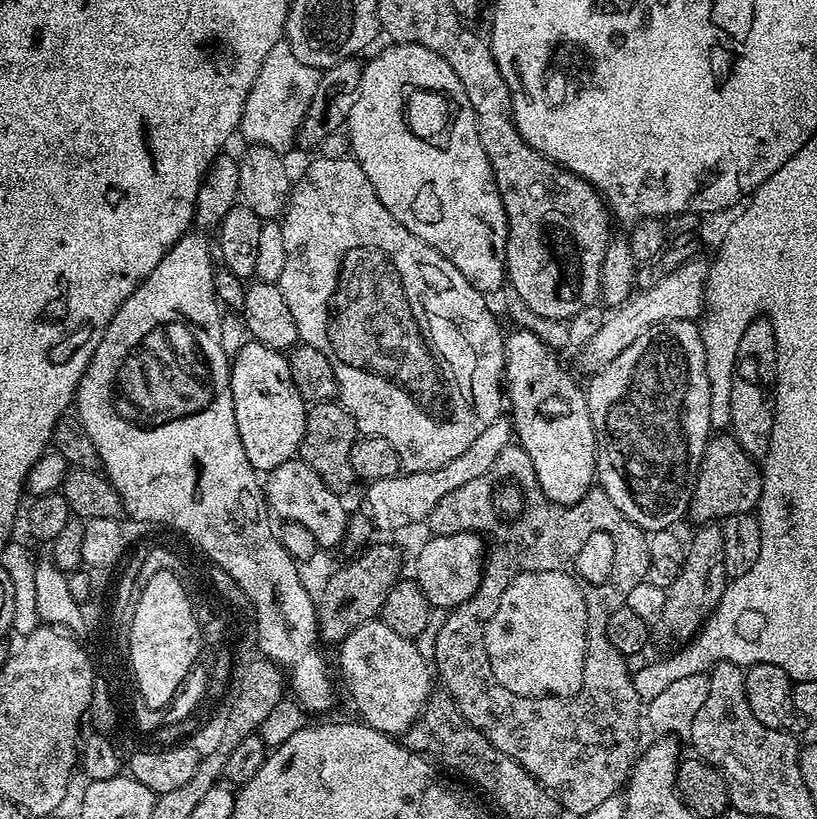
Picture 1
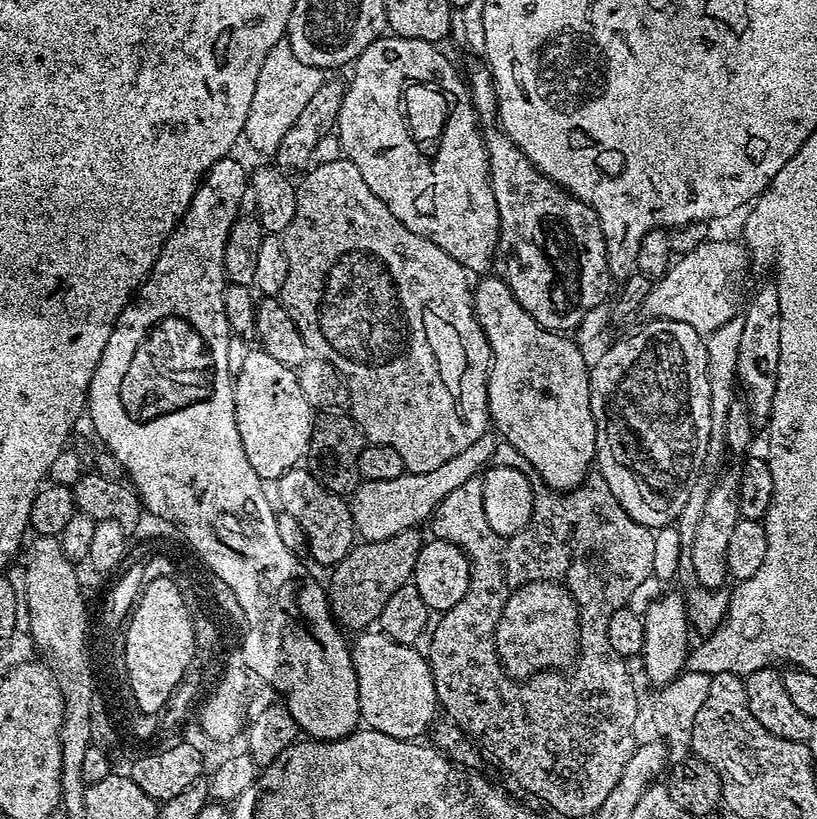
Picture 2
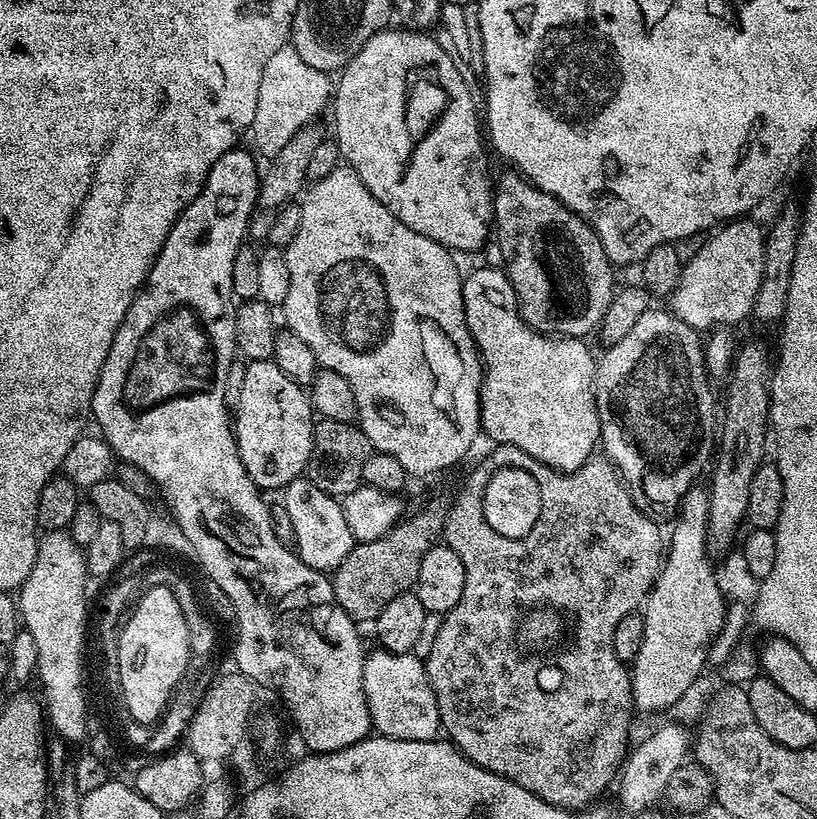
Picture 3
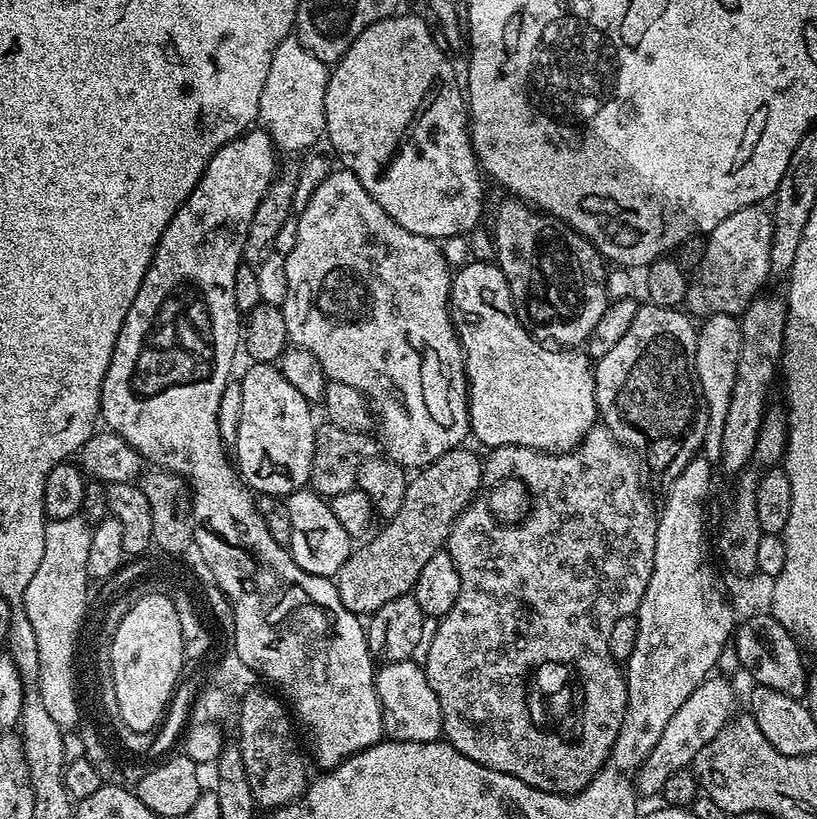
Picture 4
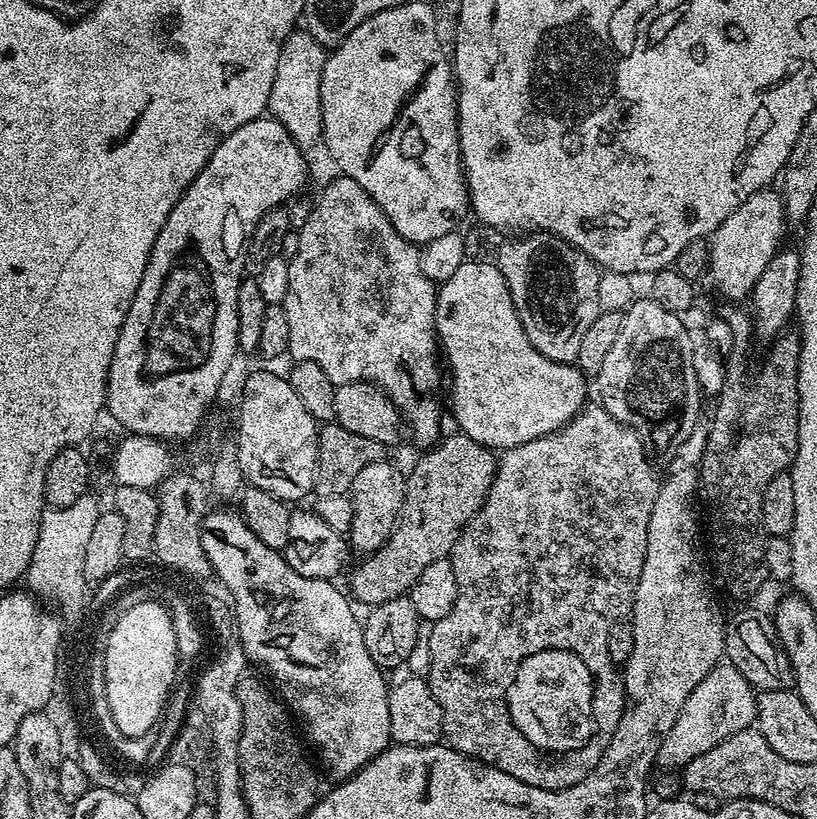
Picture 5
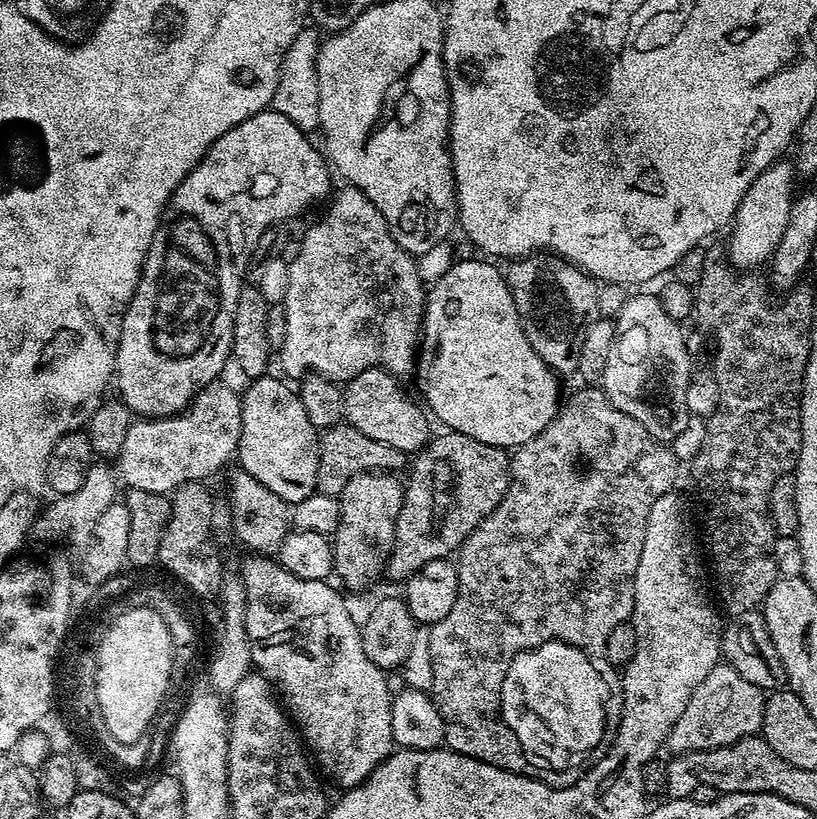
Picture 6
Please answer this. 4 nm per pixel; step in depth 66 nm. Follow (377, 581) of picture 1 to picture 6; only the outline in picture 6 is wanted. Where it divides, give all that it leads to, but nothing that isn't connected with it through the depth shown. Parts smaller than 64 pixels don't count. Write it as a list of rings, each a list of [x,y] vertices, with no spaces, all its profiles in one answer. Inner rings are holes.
[[[451,430],[445,436],[429,439],[427,445],[415,453],[412,473],[404,484],[404,501],[398,514],[398,522],[394,530],[394,546],[388,555],[386,576],[392,580],[407,581],[426,562],[443,560],[451,557],[460,547],[460,543],[483,522],[488,515],[502,502],[508,489],[510,479],[510,456],[498,446],[490,446],[486,442],[478,442],[478,438],[470,438],[461,432]]]

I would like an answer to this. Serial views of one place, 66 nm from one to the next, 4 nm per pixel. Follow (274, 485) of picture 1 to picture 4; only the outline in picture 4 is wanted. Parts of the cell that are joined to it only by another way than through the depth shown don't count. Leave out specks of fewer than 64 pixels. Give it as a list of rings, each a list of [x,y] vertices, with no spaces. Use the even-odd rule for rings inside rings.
[[[308,486],[290,493],[286,503],[290,516],[290,540],[286,547],[292,553],[294,562],[298,562],[298,566],[302,566],[306,574],[335,577],[336,571],[343,566],[346,558],[351,554],[354,540],[346,534],[346,530],[342,530],[342,522],[334,518],[331,503]]]

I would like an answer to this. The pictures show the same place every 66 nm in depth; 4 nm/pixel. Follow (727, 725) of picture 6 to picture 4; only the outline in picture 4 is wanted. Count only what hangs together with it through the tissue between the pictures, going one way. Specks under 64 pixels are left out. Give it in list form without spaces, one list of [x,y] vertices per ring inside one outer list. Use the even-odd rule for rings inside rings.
[[[709,678],[702,681],[694,690],[694,694],[690,694],[690,698],[686,698],[686,702],[678,706],[674,718],[666,722],[666,730],[662,730],[658,746],[650,750],[646,762],[642,762],[636,775],[636,791],[641,797],[659,797],[666,786],[666,778],[670,778],[670,774],[678,770],[688,768],[698,750],[702,750],[702,746],[706,746],[706,742],[714,739],[729,719],[737,715],[735,690],[726,681],[716,679]]]

